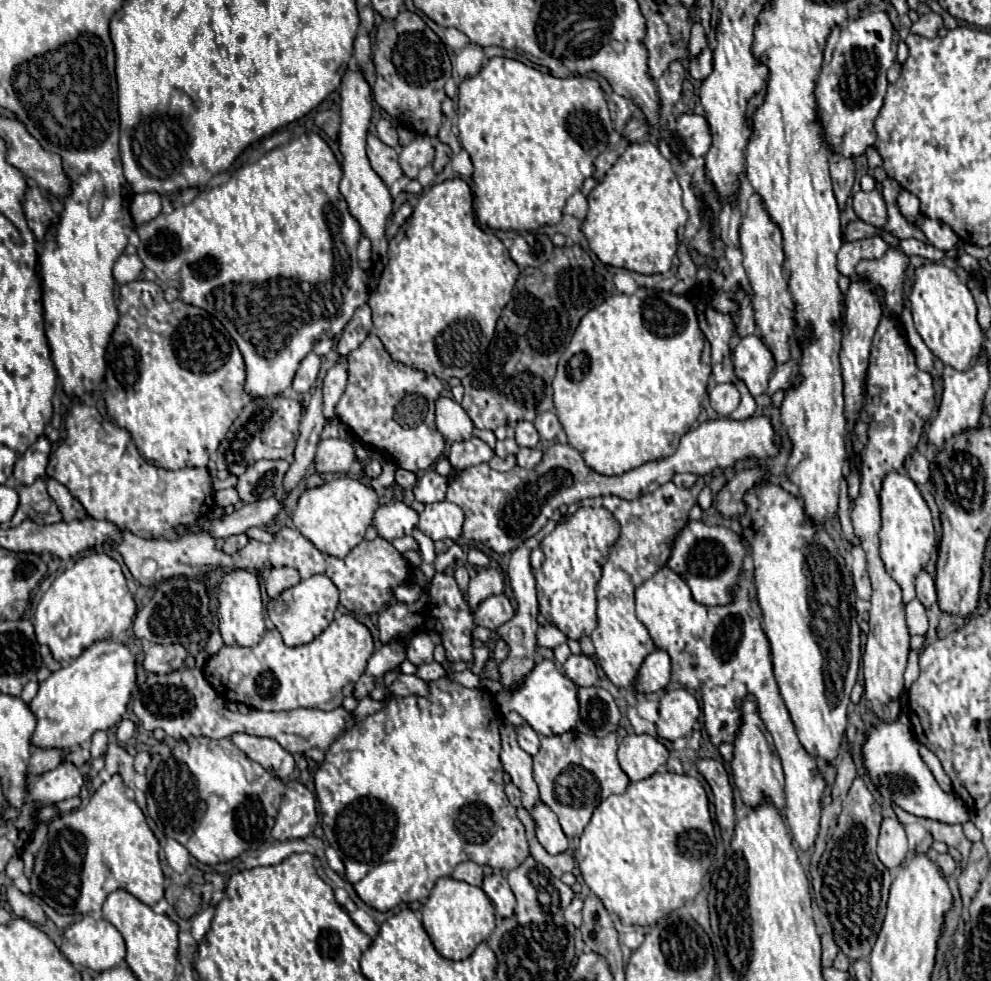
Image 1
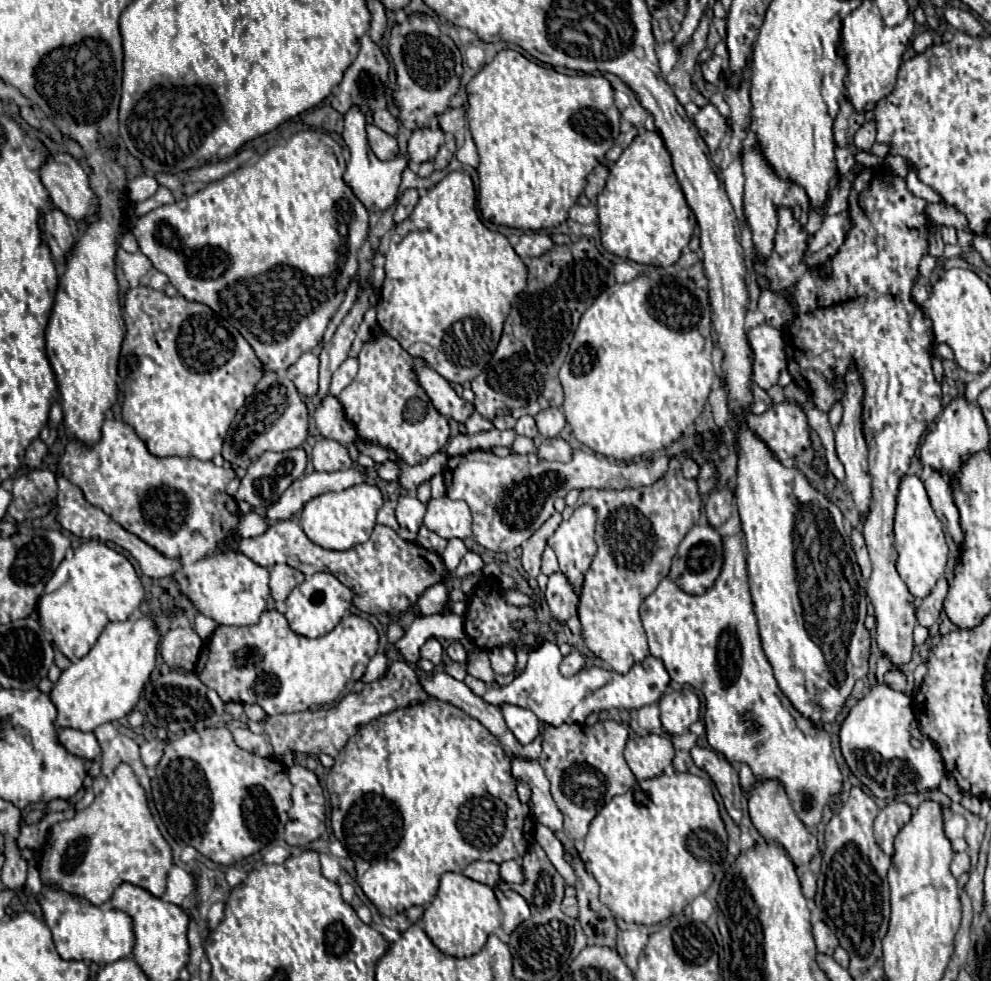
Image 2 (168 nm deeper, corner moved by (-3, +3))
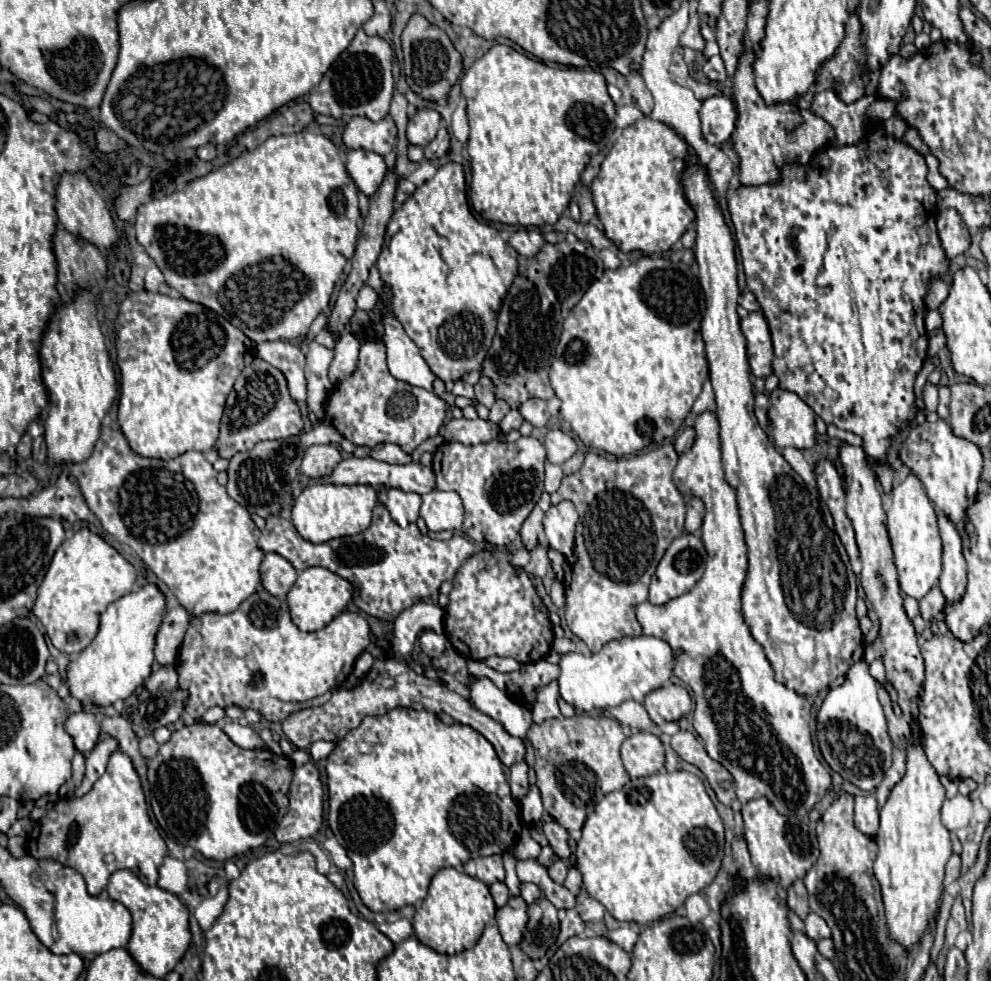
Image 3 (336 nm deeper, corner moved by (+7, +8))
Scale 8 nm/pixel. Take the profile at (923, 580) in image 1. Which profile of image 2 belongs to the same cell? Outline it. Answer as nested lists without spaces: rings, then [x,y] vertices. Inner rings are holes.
[[[941,578],[937,582],[935,590],[923,600],[923,604],[921,604],[919,612],[917,612],[919,624],[929,628],[929,626],[933,626],[939,620],[939,614],[943,610],[943,600],[947,596],[947,590],[949,590],[949,582],[947,582],[947,578]]]

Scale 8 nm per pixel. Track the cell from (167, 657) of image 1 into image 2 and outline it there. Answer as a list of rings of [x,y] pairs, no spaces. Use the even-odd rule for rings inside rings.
[[[187,626],[187,628],[173,628],[169,630],[159,644],[159,654],[163,656],[165,664],[171,668],[181,668],[181,670],[193,670],[195,660],[199,658],[203,640],[197,636],[197,632]]]

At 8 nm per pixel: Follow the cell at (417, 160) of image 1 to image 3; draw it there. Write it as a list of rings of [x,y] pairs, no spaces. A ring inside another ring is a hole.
[[[419,109],[417,115],[407,125],[407,141],[409,141],[409,145],[427,147],[429,141],[439,131],[439,123],[441,123],[441,117],[439,117],[437,111]]]

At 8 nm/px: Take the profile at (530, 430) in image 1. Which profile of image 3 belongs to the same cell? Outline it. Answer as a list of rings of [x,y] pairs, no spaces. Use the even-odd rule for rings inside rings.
[[[511,409],[511,411],[503,417],[503,421],[499,423],[499,427],[501,427],[501,431],[513,431],[513,429],[519,429],[521,423],[523,423],[521,413],[519,413],[517,409]]]

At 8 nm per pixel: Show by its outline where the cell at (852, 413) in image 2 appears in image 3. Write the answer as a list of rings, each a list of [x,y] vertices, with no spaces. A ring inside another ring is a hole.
[[[843,443],[839,447],[839,461],[845,471],[845,483],[847,483],[847,515],[855,527],[857,545],[861,551],[861,583],[865,589],[867,599],[873,603],[873,609],[879,613],[881,619],[881,631],[879,639],[873,645],[867,645],[865,657],[877,657],[885,663],[887,679],[899,693],[899,705],[903,709],[903,717],[911,725],[913,733],[919,733],[917,727],[917,701],[921,695],[921,683],[923,683],[923,657],[917,645],[917,637],[913,631],[911,621],[907,619],[903,611],[903,599],[899,595],[899,583],[897,583],[897,571],[893,565],[893,551],[885,529],[885,511],[881,493],[877,489],[877,479],[873,471],[867,467],[867,457],[861,447]]]

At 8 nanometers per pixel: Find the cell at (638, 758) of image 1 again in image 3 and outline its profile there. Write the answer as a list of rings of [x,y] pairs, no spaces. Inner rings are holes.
[[[635,733],[623,741],[621,759],[631,777],[655,775],[665,763],[663,743],[653,733]]]

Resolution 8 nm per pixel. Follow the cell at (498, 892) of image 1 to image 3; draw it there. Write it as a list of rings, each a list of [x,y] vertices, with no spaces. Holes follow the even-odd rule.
[[[509,897],[507,905],[497,909],[495,923],[503,941],[507,945],[517,945],[517,939],[521,939],[521,931],[527,923],[527,903],[523,901],[523,897]]]

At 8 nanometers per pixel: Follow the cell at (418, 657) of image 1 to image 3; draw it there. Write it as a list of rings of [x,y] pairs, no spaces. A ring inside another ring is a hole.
[[[423,631],[419,637],[419,645],[425,655],[441,657],[441,653],[445,651],[445,635],[437,635],[435,631]]]

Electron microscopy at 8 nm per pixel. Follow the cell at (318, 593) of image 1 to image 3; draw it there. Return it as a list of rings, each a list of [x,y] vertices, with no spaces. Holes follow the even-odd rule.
[[[307,567],[305,571],[299,573],[297,581],[289,589],[287,605],[293,623],[301,631],[319,631],[347,607],[351,597],[353,597],[353,585],[349,581],[337,577],[335,573],[323,567]]]

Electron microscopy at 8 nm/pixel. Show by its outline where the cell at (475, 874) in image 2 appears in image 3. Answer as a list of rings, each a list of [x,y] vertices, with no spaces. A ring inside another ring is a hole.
[[[491,855],[491,857],[477,857],[469,859],[463,865],[465,873],[483,881],[485,885],[491,885],[495,879],[503,881],[505,879],[505,869],[503,869],[503,859],[501,855]]]

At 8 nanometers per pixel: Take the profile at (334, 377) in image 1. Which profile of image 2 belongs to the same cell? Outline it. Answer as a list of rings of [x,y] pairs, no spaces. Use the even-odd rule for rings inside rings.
[[[347,358],[347,360],[337,368],[337,372],[333,374],[329,392],[331,392],[333,396],[339,396],[341,390],[343,390],[347,384],[351,384],[351,380],[353,380],[355,376],[357,376],[357,358]]]

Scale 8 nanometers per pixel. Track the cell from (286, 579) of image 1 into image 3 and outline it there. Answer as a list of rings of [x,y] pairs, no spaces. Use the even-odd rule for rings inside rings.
[[[265,553],[261,563],[261,583],[265,591],[269,591],[273,597],[283,599],[289,587],[295,583],[295,579],[297,573],[287,559],[283,559],[277,553]]]

